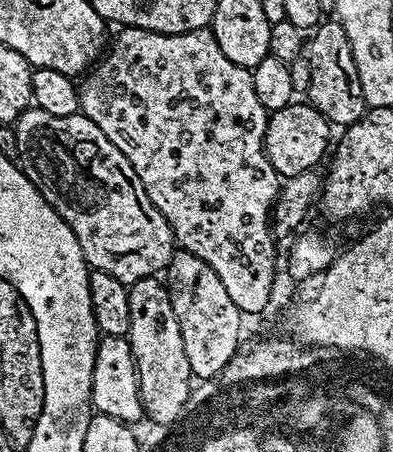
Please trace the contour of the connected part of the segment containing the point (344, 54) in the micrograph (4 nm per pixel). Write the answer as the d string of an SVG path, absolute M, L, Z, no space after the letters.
M325 19L312 30L307 41L307 56L311 63L308 104L314 105L333 127L348 127L366 116L363 87L359 87L359 67L355 67L355 55L351 51L347 31L343 31L340 21Z

